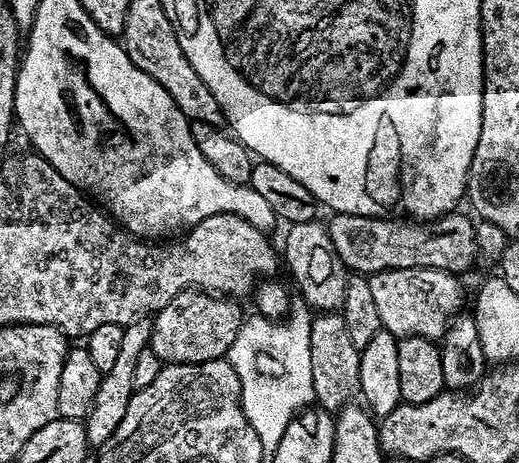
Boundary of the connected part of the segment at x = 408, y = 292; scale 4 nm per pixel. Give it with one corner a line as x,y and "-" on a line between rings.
403,268
384,270
368,275
375,308
387,333
400,340
413,334
420,338
440,340
445,337
445,328
462,313
461,286
458,275
431,268

